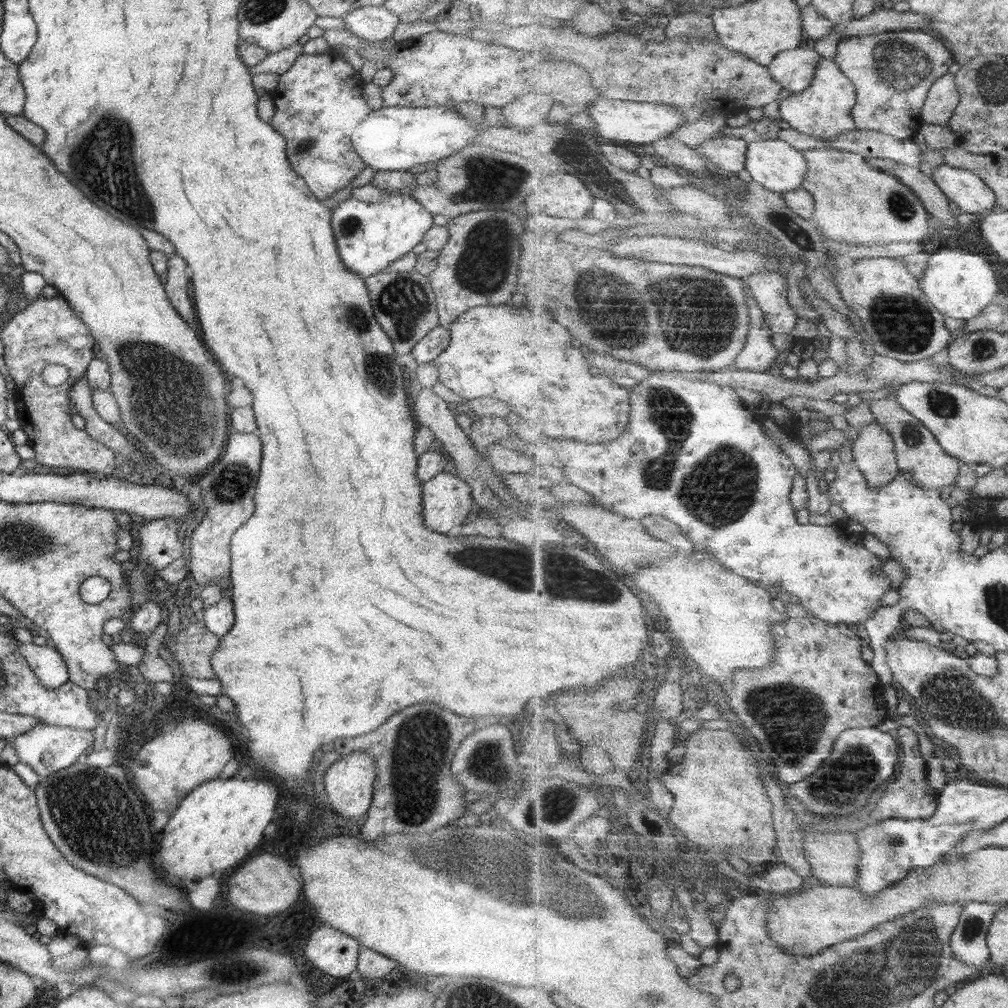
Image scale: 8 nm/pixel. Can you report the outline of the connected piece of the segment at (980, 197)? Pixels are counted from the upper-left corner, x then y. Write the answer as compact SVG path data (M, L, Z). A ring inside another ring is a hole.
M943 164L933 170L932 179L961 212L986 216L989 210L995 210L996 194L993 189L970 169Z

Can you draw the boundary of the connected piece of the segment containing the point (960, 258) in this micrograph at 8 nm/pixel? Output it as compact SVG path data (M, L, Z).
M942 248L931 254L929 262L929 268L921 278L921 288L945 317L964 321L977 318L1001 295L1000 282L997 281L993 264L979 252Z

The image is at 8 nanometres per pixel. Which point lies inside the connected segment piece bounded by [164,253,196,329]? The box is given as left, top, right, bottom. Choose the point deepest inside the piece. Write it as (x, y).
(176, 282)

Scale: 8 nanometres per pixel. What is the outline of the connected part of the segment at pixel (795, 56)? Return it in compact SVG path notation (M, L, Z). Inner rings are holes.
M799 47L780 52L768 69L783 88L791 93L800 93L810 87L821 57L814 49Z

